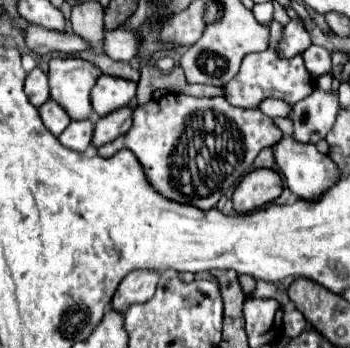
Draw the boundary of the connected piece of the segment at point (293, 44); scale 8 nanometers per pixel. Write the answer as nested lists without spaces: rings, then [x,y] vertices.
[[[291,20],[285,26],[285,36],[279,44],[283,56],[293,56],[293,54],[305,52],[309,46],[311,46],[311,38],[309,38],[305,24],[301,20]]]

